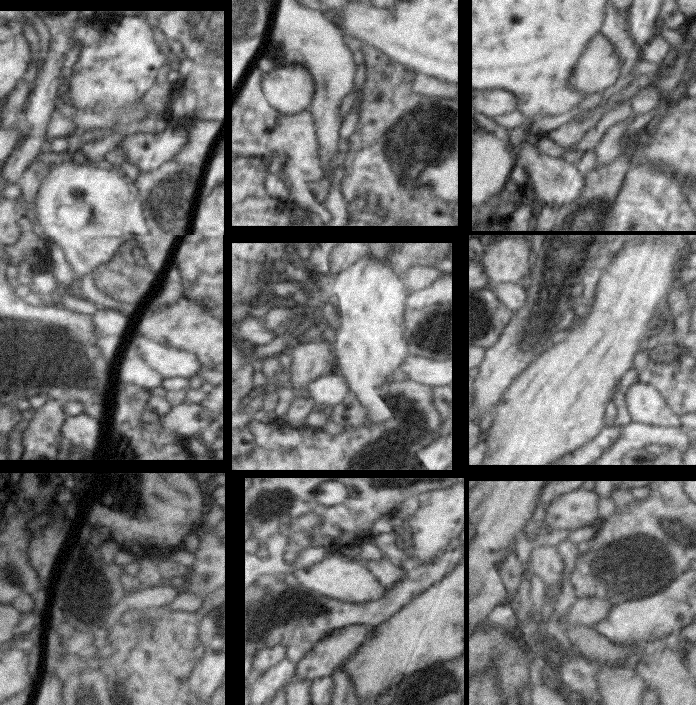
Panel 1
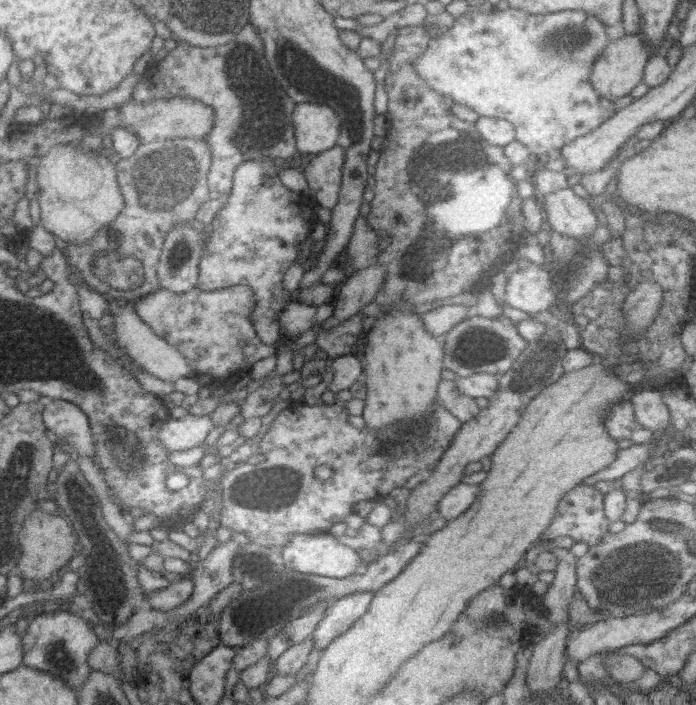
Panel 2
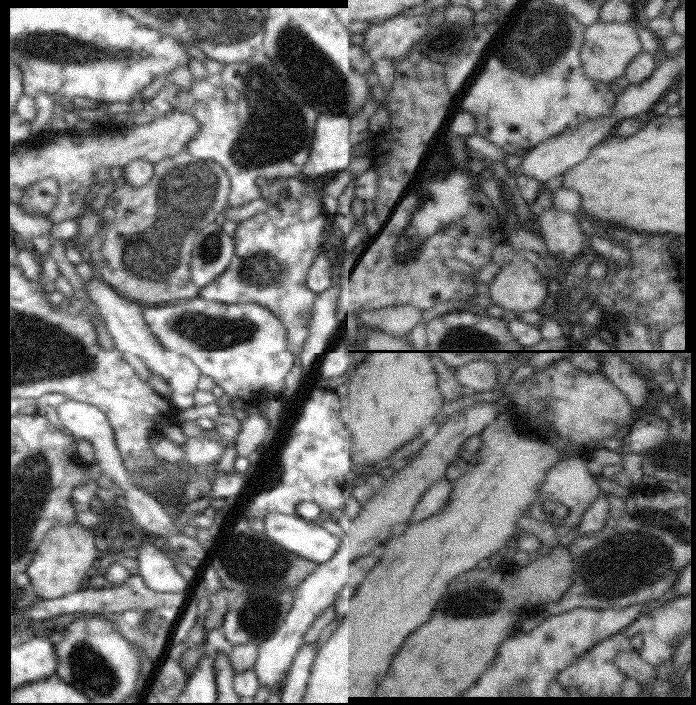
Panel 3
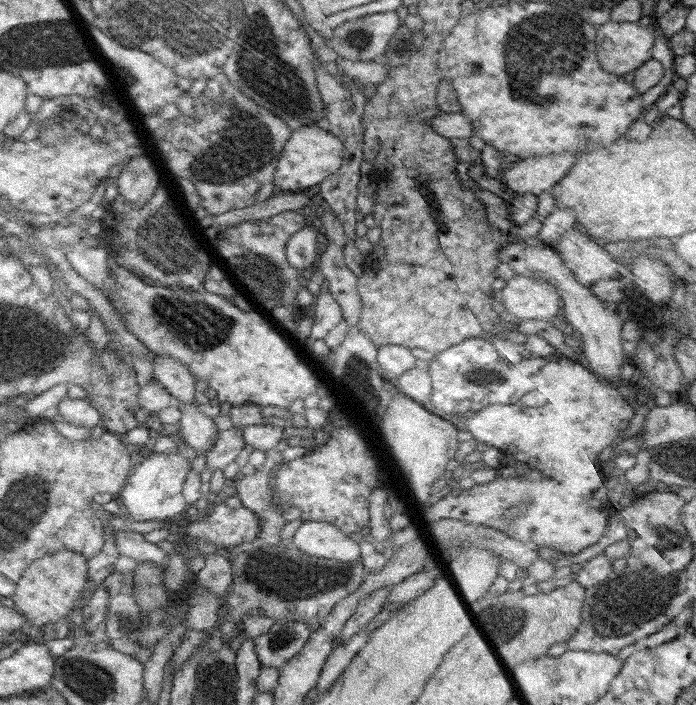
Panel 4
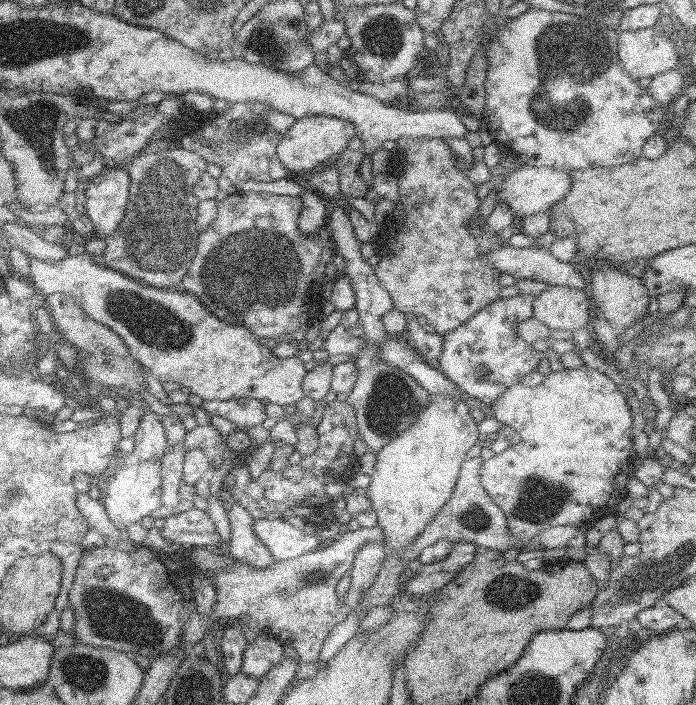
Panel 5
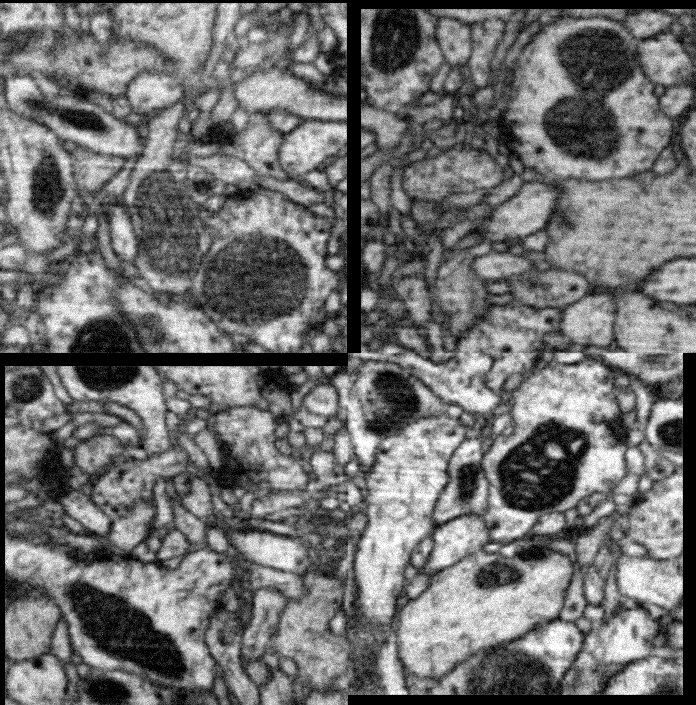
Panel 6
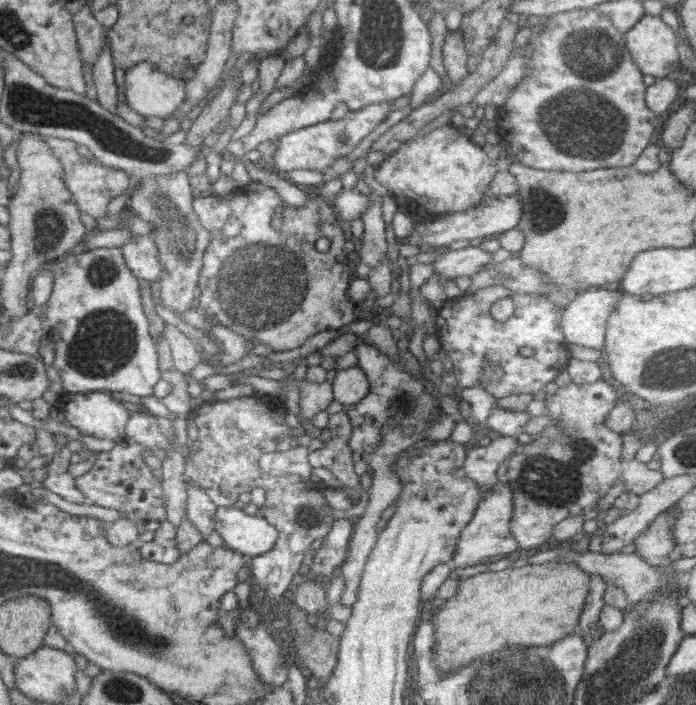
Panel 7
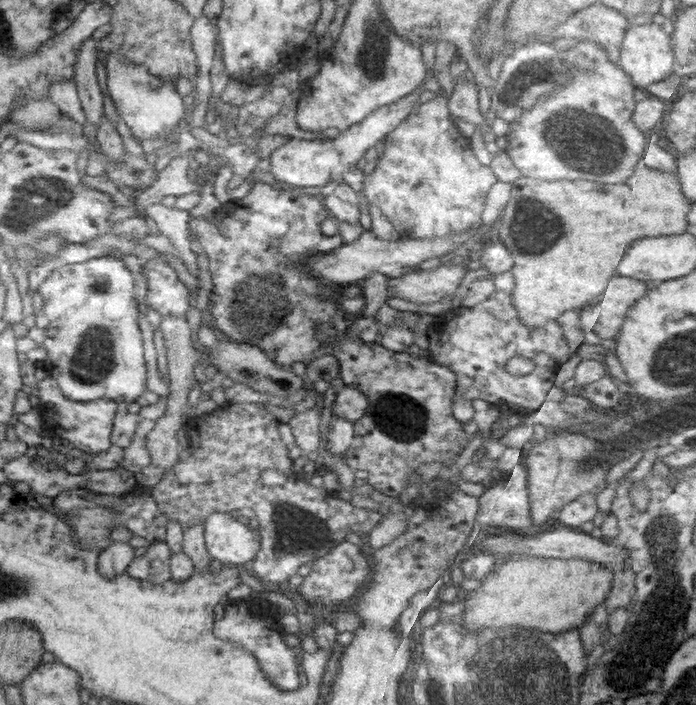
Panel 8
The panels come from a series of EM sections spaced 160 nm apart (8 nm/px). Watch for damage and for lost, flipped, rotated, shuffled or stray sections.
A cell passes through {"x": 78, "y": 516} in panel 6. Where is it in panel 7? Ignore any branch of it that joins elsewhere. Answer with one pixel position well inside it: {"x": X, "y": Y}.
{"x": 58, "y": 480}

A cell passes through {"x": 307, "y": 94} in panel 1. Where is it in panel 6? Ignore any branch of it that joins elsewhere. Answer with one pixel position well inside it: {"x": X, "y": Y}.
{"x": 305, "y": 149}

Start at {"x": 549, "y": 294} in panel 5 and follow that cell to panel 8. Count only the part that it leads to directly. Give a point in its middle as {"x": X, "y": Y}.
{"x": 612, "y": 298}

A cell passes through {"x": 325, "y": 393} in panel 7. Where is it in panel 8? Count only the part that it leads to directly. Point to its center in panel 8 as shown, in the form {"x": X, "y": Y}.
{"x": 305, "y": 426}

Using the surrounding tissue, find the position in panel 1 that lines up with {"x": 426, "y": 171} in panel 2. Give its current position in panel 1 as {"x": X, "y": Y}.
{"x": 401, "y": 142}

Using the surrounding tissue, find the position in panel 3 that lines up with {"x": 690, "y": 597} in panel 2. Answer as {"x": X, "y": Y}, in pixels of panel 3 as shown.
{"x": 678, "y": 585}

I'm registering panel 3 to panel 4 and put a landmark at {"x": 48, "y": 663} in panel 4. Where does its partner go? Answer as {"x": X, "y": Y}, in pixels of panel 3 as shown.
{"x": 59, "y": 657}

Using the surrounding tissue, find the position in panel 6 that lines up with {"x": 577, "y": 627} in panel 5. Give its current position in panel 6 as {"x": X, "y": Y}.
{"x": 564, "y": 617}

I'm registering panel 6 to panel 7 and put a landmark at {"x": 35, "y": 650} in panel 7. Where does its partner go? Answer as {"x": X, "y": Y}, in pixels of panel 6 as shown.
{"x": 39, "y": 663}

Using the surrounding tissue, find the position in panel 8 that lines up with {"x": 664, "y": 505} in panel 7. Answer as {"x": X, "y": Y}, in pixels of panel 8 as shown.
{"x": 670, "y": 492}

